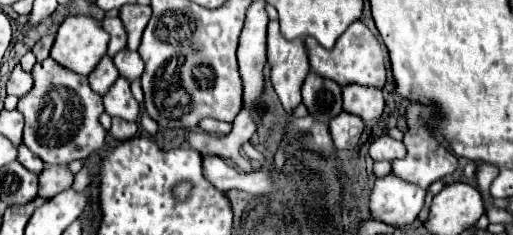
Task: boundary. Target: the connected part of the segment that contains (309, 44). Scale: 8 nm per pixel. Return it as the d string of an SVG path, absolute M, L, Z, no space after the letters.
M356 20L348 26L348 30L336 40L332 50L326 50L324 46L320 46L316 42L316 38L312 38L312 36L308 36L304 42L306 42L306 50L308 50L310 70L314 70L316 74L334 80L340 86L346 86L346 84L352 84L352 82L370 84L370 86L378 86L378 88L384 86L384 82L386 82L384 48L378 42L378 38L360 20Z

